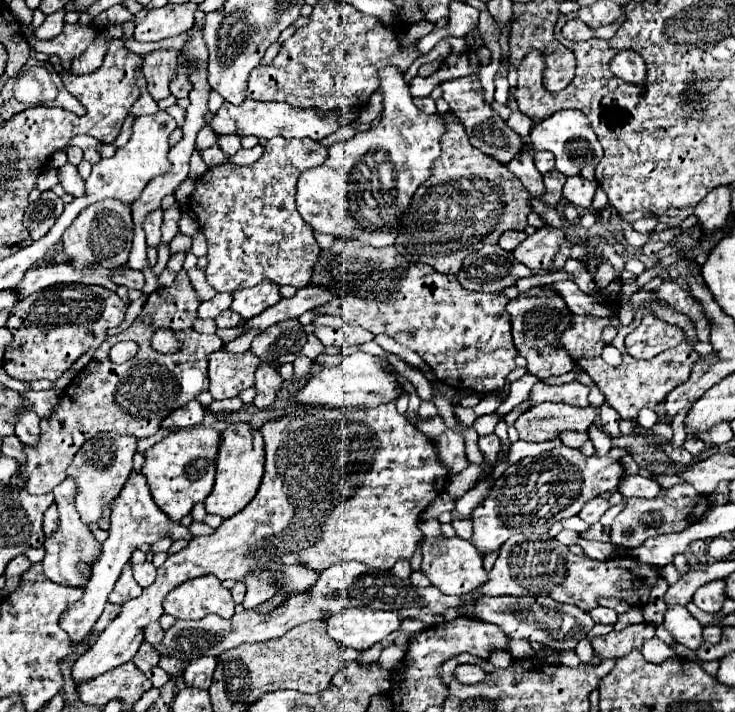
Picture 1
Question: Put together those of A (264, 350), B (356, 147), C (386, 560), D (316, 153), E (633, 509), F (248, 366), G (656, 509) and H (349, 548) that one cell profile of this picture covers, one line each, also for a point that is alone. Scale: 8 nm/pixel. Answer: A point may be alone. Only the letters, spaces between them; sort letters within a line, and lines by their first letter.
A
B
C H
D
E G
F

